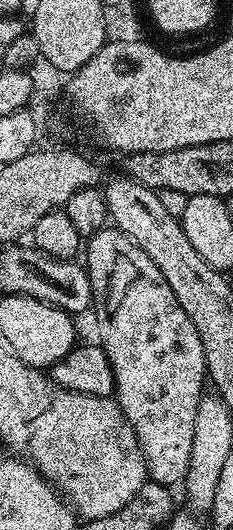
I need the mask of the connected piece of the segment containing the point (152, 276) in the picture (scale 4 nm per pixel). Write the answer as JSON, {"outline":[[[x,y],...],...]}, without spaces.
{"outline":[[[114,225],[103,227],[101,231],[94,233],[87,240],[86,255],[87,251],[86,266],[92,286],[92,307],[94,312],[96,311],[96,331],[100,334],[98,343],[103,347],[106,357],[110,361],[110,369],[114,373],[115,401],[130,421],[130,425],[138,437],[138,445],[142,449],[144,460],[148,462],[151,482],[175,488],[177,485],[183,484],[188,472],[190,445],[194,445],[194,417],[198,417],[198,401],[206,391],[208,366],[202,349],[202,337],[198,337],[198,329],[194,329],[194,321],[190,321],[190,317],[186,317],[186,309],[182,309],[182,305],[178,305],[178,297],[174,297],[174,289],[170,289],[170,285],[166,285],[166,277],[162,277],[158,265],[154,265],[154,261],[150,261],[150,257],[146,257],[146,253],[142,253],[142,249],[138,249],[138,245],[124,231],[119,231]]]}

